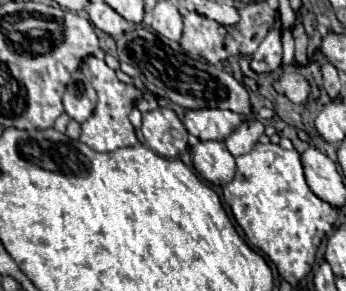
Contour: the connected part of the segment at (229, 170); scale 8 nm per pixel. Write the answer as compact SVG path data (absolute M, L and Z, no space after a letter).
M215 140L197 142L191 148L191 154L193 154L193 168L207 182L225 186L233 180L237 172L235 158L229 154L223 142L215 142Z

